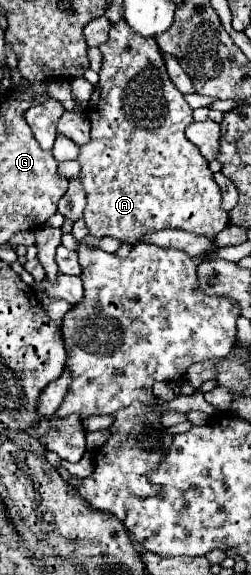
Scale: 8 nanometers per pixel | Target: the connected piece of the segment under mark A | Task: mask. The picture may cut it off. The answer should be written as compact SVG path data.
M121 19L119 23L111 25L109 29L109 41L105 45L99 47L103 53L103 67L99 71L99 83L91 95L91 105L87 105L87 115L91 121L91 141L87 145L81 147L81 155L79 155L79 163L81 163L81 185L83 191L87 195L87 207L85 207L85 223L91 235L95 237L113 237L121 243L129 243L129 245L137 245L143 237L143 233L151 233L151 231L161 231L161 229L181 229L181 231L189 231L189 233L197 233L197 235L207 235L207 237L215 237L221 229L225 229L229 225L229 215L227 211L221 209L221 191L217 187L217 183L213 181L213 173L209 169L209 161L199 153L199 149L185 137L185 129L193 123L193 109L187 105L185 97L179 93L179 89L173 85L173 81L167 75L165 69L165 61L163 55L157 47L155 37L141 37L139 33L133 33L127 25L125 19Z

